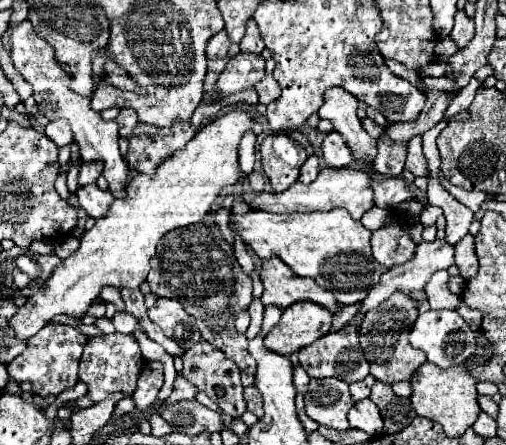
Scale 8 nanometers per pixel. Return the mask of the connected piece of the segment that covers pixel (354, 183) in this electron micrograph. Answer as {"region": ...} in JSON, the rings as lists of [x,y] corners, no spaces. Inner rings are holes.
{"region":[[[326,168],[318,174],[318,178],[312,184],[296,182],[282,194],[254,194],[252,208],[266,208],[268,212],[316,212],[316,210],[334,210],[334,208],[346,208],[354,220],[360,220],[364,212],[368,212],[374,206],[372,196],[372,176],[366,170],[354,170],[354,168]]]}

